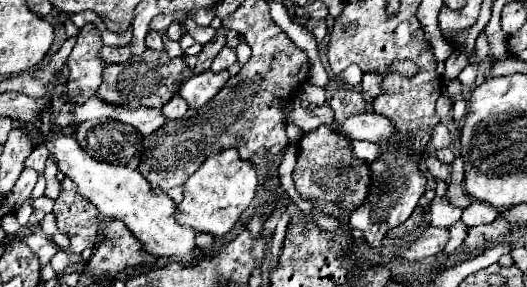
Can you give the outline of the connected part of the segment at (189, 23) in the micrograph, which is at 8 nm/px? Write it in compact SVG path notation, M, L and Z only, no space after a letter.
M186 18L186 20L184 20L184 26L186 26L186 32L188 32L196 42L200 42L200 44L210 42L210 40L214 38L214 34L216 34L216 30L214 30L212 26L202 28L202 26L198 26L192 18Z

